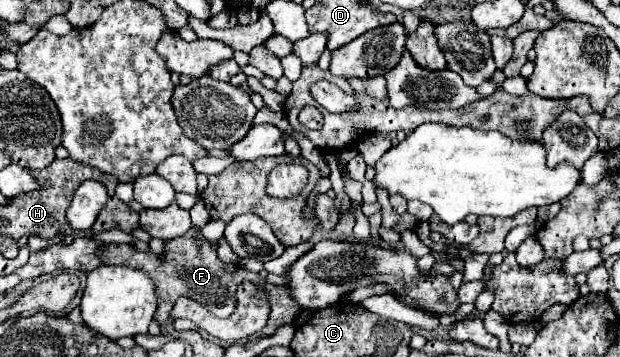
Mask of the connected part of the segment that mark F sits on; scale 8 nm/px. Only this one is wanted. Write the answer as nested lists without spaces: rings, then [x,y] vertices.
[[[193,227],[189,229],[183,237],[177,237],[173,241],[165,243],[165,261],[161,263],[151,251],[141,253],[131,245],[111,245],[105,249],[101,255],[103,263],[107,265],[127,265],[135,269],[143,269],[155,283],[155,295],[157,295],[157,313],[155,321],[157,323],[167,323],[171,319],[171,309],[179,297],[191,297],[205,305],[211,313],[219,317],[231,315],[235,307],[235,289],[243,281],[253,281],[253,283],[265,283],[259,273],[245,271],[233,263],[223,263],[217,253],[209,247],[209,243],[201,237],[199,229]]]

